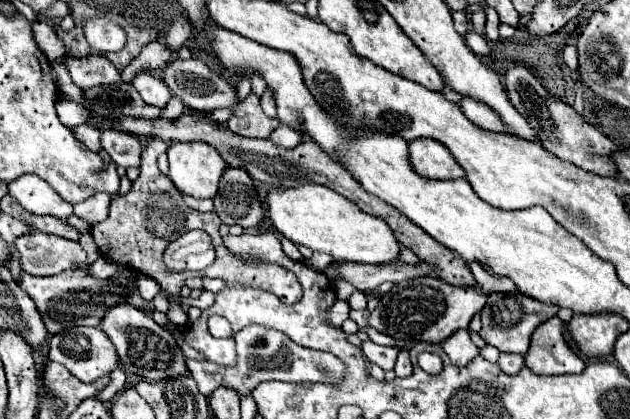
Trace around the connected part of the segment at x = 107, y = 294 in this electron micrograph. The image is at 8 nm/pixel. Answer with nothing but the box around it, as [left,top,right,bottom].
[18,268,126,334]

